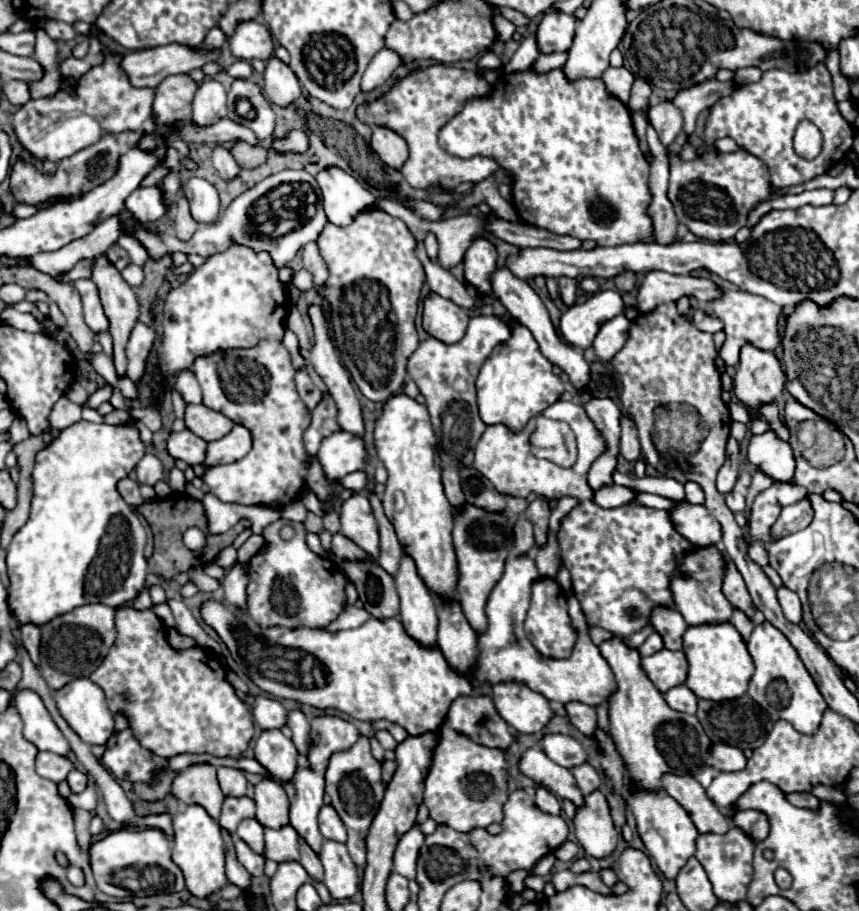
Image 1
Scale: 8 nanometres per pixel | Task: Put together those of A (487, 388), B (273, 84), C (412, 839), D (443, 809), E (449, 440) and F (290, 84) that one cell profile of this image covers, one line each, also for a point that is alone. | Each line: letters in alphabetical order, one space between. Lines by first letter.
A
B F
C
D
E

